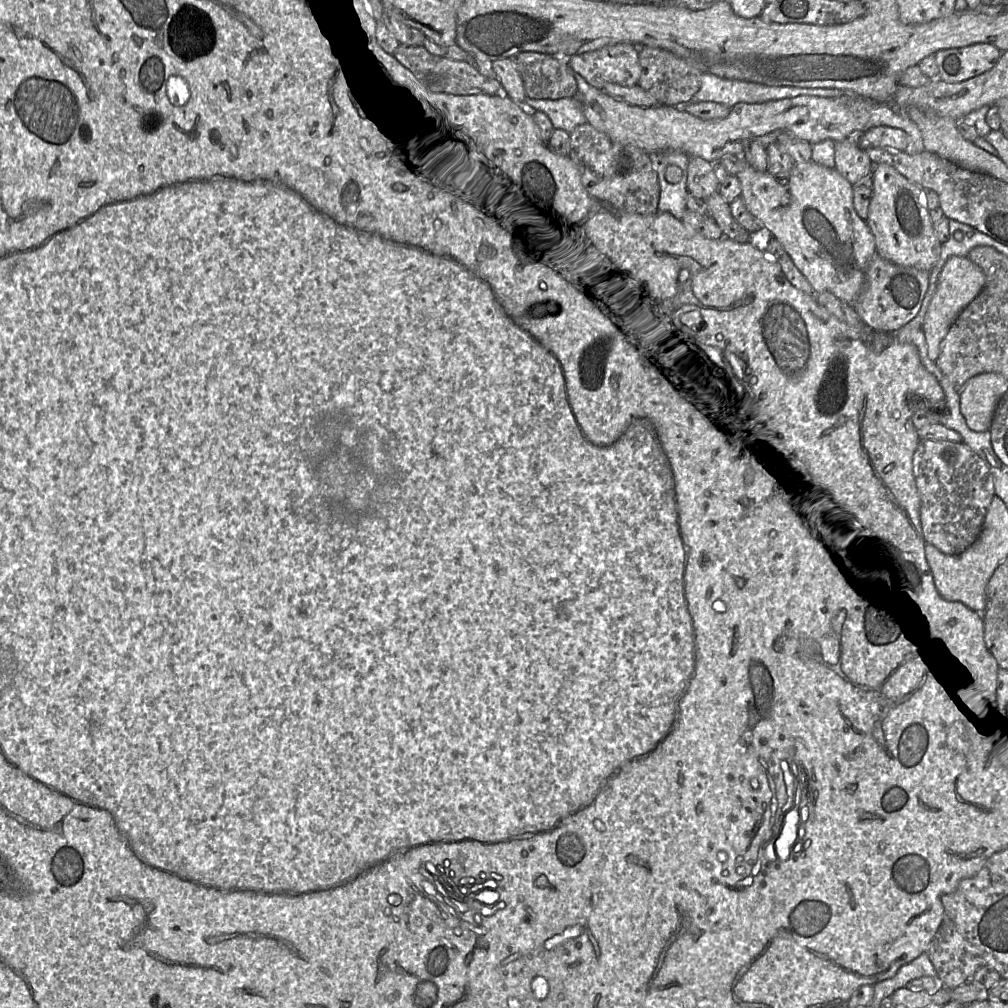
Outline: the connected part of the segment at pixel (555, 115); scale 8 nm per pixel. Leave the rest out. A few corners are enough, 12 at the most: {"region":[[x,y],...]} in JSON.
{"region":[[578,97],[526,99],[555,129],[568,133],[587,123]]}

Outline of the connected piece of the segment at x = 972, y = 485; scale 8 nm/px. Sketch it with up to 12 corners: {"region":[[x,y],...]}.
{"region":[[920,440],[913,473],[924,538],[960,554],[995,496],[963,442]]}

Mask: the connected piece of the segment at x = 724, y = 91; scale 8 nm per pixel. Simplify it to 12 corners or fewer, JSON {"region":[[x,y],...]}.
{"region":[[703,73],[693,101],[763,103],[832,88],[773,87]]}

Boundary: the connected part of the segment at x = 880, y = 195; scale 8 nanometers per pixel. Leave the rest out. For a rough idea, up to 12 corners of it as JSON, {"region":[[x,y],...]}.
{"region":[[874,164],[866,223],[877,253],[930,272],[942,243],[924,190]]}

